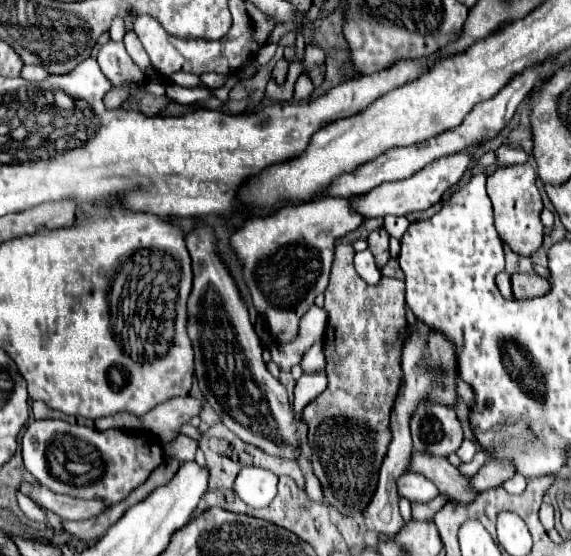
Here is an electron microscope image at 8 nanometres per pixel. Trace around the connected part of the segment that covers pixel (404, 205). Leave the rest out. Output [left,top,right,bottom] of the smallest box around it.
[349,152,469,218]

